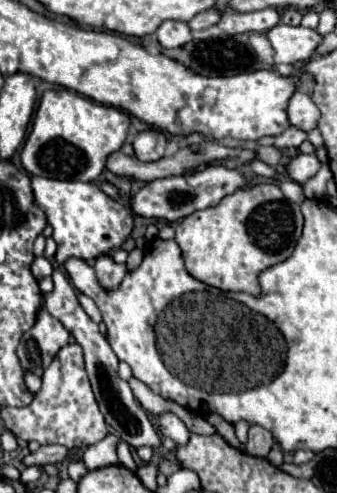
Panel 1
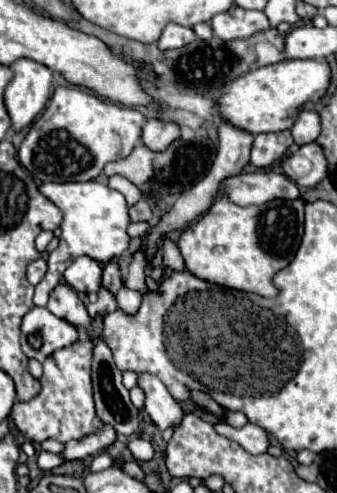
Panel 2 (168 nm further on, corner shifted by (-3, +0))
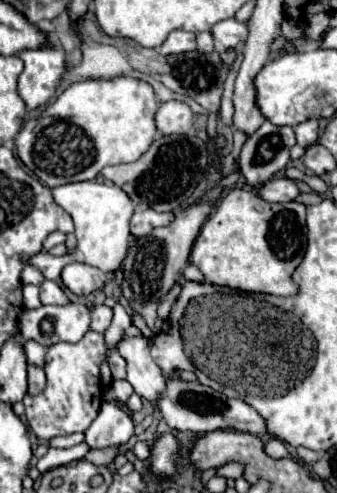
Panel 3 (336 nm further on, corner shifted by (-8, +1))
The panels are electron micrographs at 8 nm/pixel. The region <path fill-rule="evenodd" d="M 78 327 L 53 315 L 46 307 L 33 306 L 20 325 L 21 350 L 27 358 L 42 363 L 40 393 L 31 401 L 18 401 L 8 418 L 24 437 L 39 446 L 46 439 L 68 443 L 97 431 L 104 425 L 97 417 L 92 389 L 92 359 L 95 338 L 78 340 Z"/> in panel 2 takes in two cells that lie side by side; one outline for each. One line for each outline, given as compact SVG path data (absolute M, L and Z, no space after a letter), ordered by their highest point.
M33 306L20 325L21 350L27 358L43 363L51 353L78 341L78 327L53 315L46 307Z
M95 338L78 340L57 349L42 363L40 393L31 401L18 401L11 408L8 418L24 437L39 446L46 439L68 443L97 431L104 425L97 417L92 389L92 359Z

